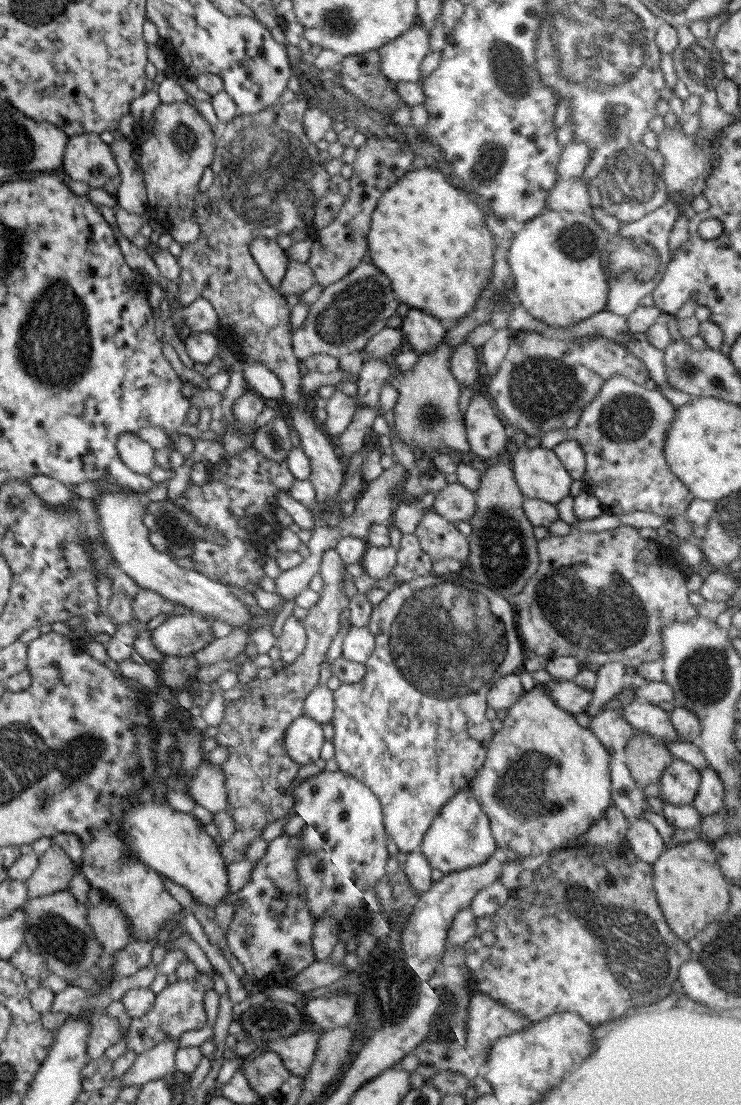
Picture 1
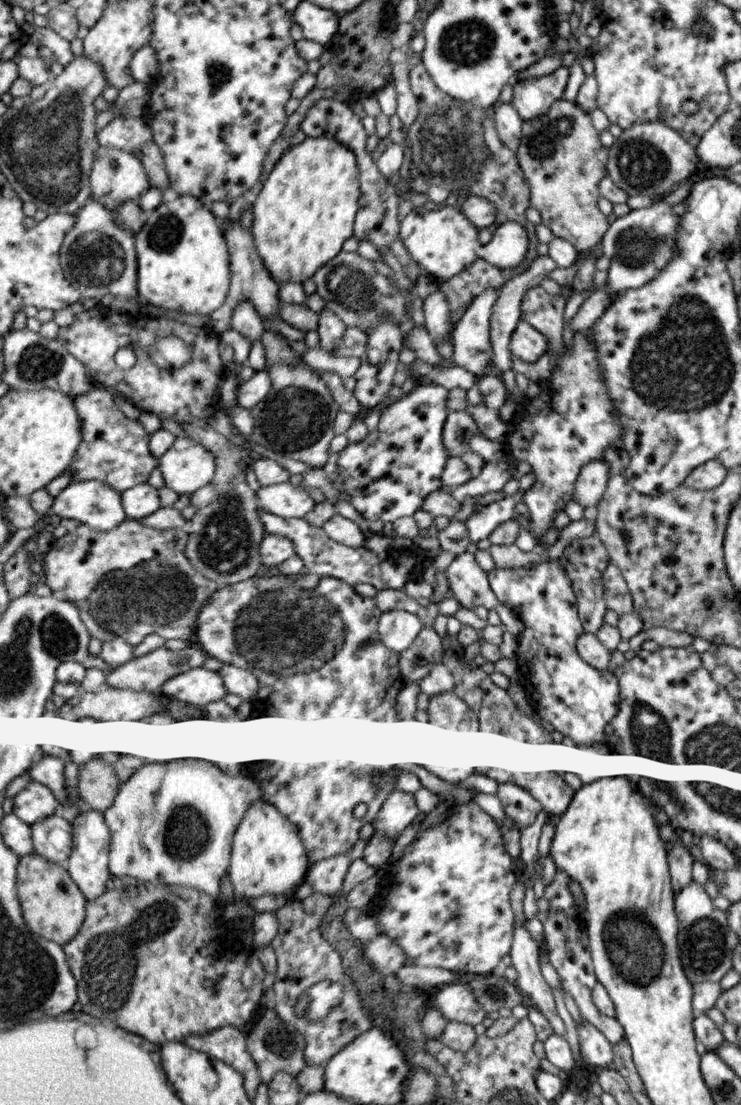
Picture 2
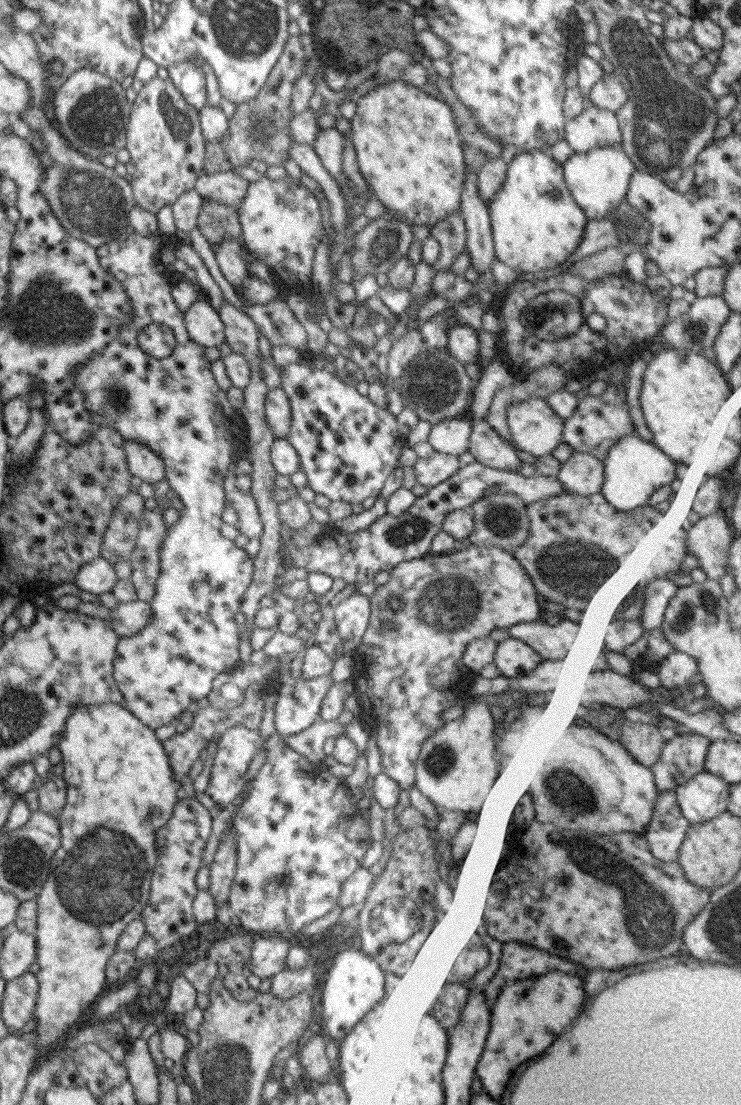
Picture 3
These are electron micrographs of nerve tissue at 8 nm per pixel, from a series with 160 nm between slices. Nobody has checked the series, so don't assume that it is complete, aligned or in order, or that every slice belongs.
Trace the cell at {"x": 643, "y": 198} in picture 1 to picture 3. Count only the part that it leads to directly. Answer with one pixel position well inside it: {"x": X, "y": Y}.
{"x": 596, "y": 128}

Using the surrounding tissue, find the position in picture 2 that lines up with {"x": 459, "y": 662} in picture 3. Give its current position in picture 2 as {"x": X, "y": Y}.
{"x": 275, "y": 689}

